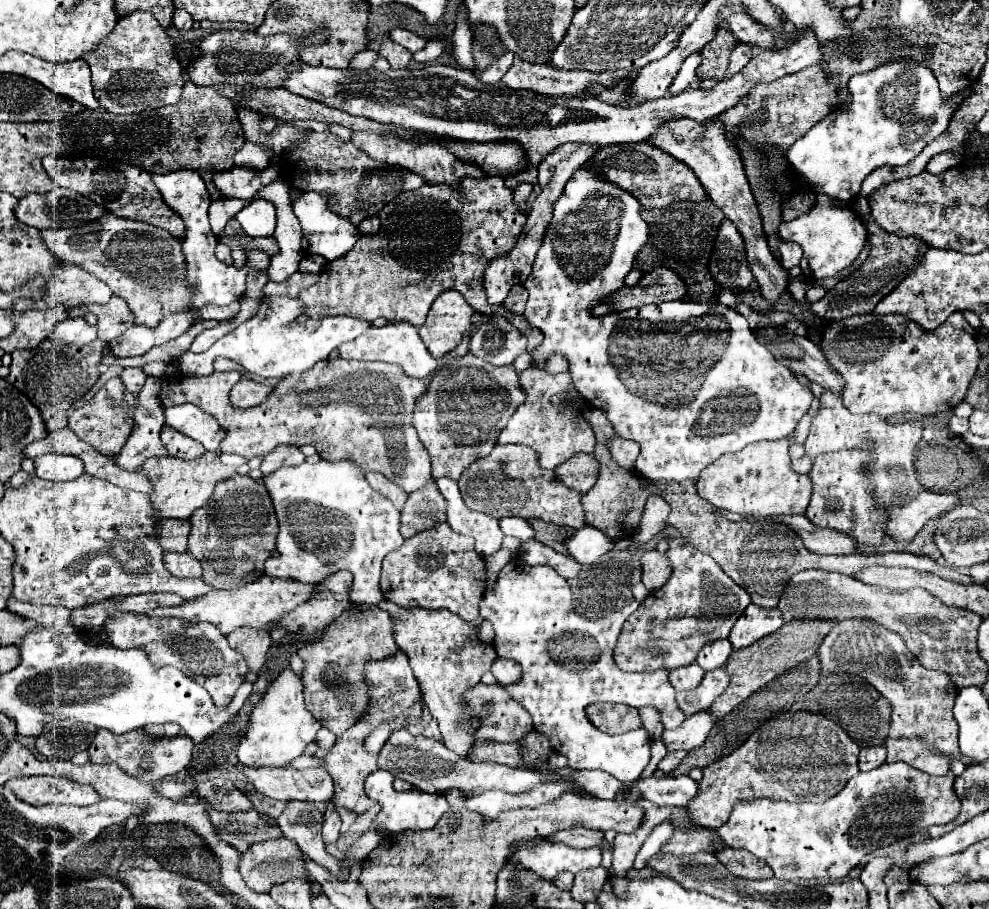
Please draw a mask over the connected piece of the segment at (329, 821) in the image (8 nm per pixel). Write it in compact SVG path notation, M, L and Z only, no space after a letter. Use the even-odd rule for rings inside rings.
M332 804L330 808L326 810L324 814L324 824L322 824L322 840L324 844L334 844L338 840L338 834L340 834L340 816L334 812Z

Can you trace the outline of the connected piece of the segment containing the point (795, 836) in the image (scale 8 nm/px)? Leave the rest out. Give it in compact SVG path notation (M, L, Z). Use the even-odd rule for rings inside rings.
M904 762L882 764L870 772L858 772L848 780L842 792L822 804L792 804L792 802L774 802L774 800L758 800L758 802L738 802L732 810L728 822L720 828L720 838L726 846L746 848L756 858L766 860L766 864L774 870L774 876L799 884L800 880L813 882L817 878L844 878L862 856L888 846L896 840L910 836L914 828L928 828L932 824L952 822L960 812L960 800L952 788L954 774L946 776L928 776L922 770L912 770L904 766Z

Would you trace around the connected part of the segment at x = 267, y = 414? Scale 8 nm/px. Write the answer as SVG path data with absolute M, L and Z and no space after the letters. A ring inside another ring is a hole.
M330 358L322 360L302 374L286 376L268 400L256 408L234 410L228 402L232 390L232 370L212 372L210 376L198 376L184 382L164 382L162 402L164 406L192 402L212 414L226 430L220 442L220 452L234 452L246 460L254 456L266 456L280 444L310 444L316 452L330 462L350 458L364 472L380 472L406 494L426 486L430 476L428 452L418 440L412 426L412 410L416 398L424 394L426 384L418 378L408 378L398 366L386 362L362 362ZM328 386L340 386L328 392ZM382 386L394 386L392 404L390 394ZM394 440L394 452L388 452ZM332 450L332 452L328 452Z

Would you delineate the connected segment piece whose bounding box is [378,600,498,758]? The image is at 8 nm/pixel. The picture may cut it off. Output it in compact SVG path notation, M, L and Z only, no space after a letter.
M382 600L378 606L382 606L384 610L388 610L390 618L392 618L392 636L396 640L396 644L400 646L402 652L406 652L406 656L410 658L410 666L414 670L414 676L420 684L420 692L422 692L422 698L424 698L424 704L428 706L432 718L438 722L438 728L442 732L442 738L444 738L444 744L448 746L448 750L456 752L458 756L466 758L468 752L472 750L474 742L472 742L472 730L468 730L468 724L460 726L462 722L462 714L464 714L464 702L460 702L460 694L472 686L476 686L482 678L484 672L490 670L492 662L498 658L494 648L486 642L482 642L478 638L478 626L470 624L470 622L464 622L462 618L458 618L456 614L452 614L450 610L428 610L428 608L420 608L420 606L414 606L414 608L402 608L390 600Z

